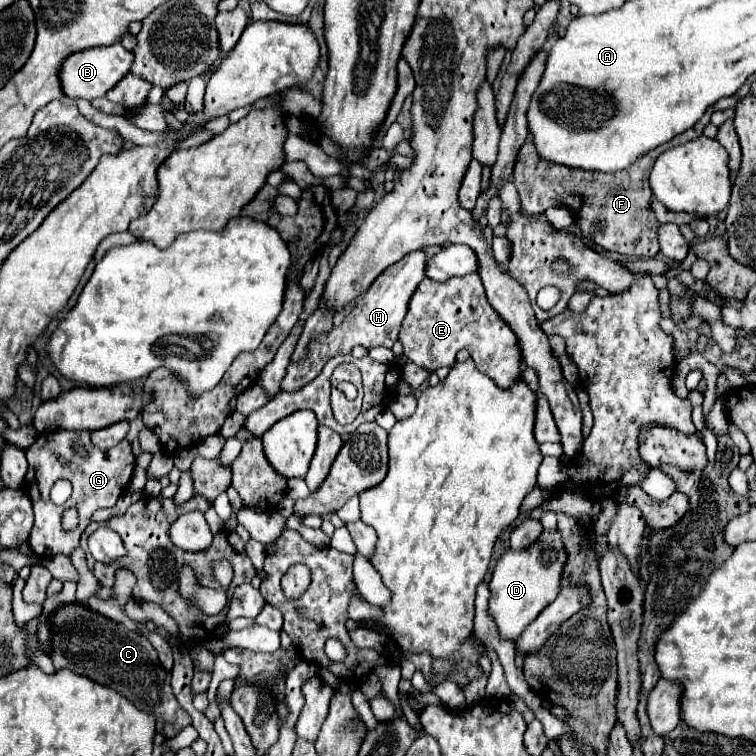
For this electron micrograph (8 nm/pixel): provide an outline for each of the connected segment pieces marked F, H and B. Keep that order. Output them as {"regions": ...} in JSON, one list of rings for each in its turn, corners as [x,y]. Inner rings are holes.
{"regions":[[[[528,140],[518,152],[512,182],[520,194],[524,212],[534,214],[538,208],[540,214],[550,206],[568,206],[574,212],[574,218],[582,234],[588,236],[592,242],[600,244],[602,248],[638,258],[656,256],[660,252],[656,232],[652,226],[646,226],[646,224],[658,224],[654,218],[646,216],[654,214],[650,212],[652,190],[648,184],[648,176],[654,166],[654,160],[660,156],[662,150],[668,148],[670,148],[668,144],[662,144],[652,152],[648,152],[646,156],[640,156],[630,168],[604,174],[604,172],[586,172],[578,168],[568,168],[562,164],[548,164],[538,156],[536,146]]],[[[414,250],[410,254],[406,254],[402,260],[398,260],[396,264],[388,266],[368,288],[368,292],[364,296],[358,298],[356,308],[344,318],[344,322],[338,328],[332,328],[328,334],[316,338],[310,342],[310,354],[304,362],[290,362],[286,376],[282,380],[282,390],[298,390],[302,386],[306,386],[310,380],[314,380],[324,364],[338,356],[338,354],[350,354],[352,348],[356,344],[364,346],[364,348],[374,348],[374,346],[392,346],[398,340],[398,332],[400,332],[400,324],[408,312],[408,304],[410,298],[414,296],[418,284],[426,278],[426,252],[424,250]]],[[[122,44],[112,46],[98,46],[90,50],[76,52],[66,58],[66,64],[62,66],[62,90],[68,98],[86,98],[94,100],[98,96],[104,96],[108,90],[112,90],[132,68],[134,54],[122,48]]]]}

